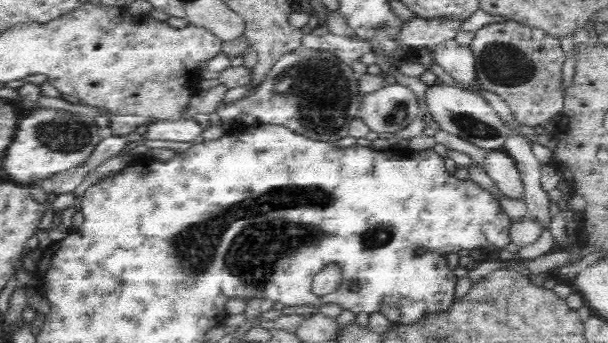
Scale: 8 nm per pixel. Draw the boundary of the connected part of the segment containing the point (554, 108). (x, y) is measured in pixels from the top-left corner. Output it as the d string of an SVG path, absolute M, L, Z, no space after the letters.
M504 21L476 30L469 45L476 61L476 86L495 92L507 104L519 126L544 127L562 115L566 59L560 41L542 30L534 30L515 21Z

